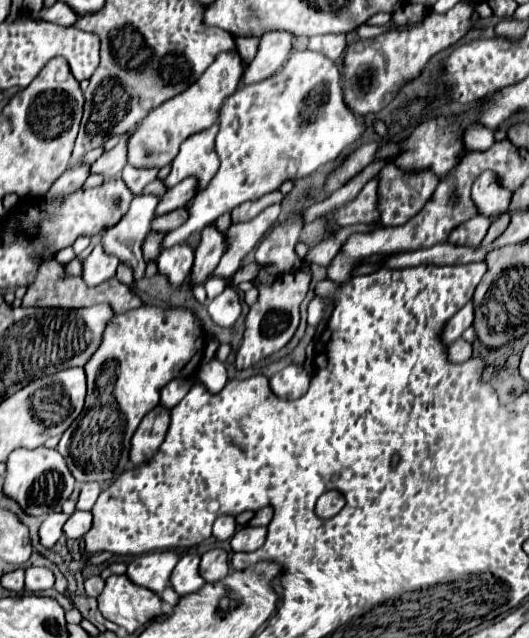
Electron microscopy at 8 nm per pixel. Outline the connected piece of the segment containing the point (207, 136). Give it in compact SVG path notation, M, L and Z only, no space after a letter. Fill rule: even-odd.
M219 123L193 133L187 141L183 141L179 155L171 163L171 173L163 179L163 185L175 187L187 177L197 179L197 191L203 191L213 175L217 173L219 161L215 153L215 135L219 131Z

